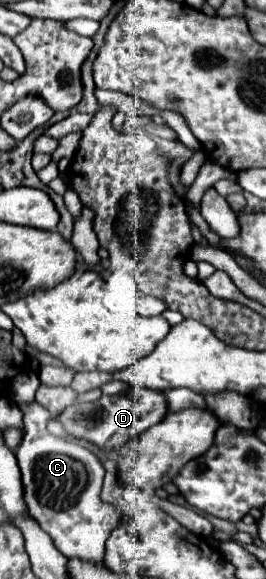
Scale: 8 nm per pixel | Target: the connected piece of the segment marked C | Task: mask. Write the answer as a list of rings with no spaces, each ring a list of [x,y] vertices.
[[[40,402],[20,404],[24,414],[24,440],[16,450],[16,460],[22,472],[22,486],[30,516],[46,530],[56,548],[68,558],[84,558],[102,562],[106,534],[118,526],[118,512],[100,500],[104,468],[98,458],[86,448],[48,434],[46,424],[50,410]]]

